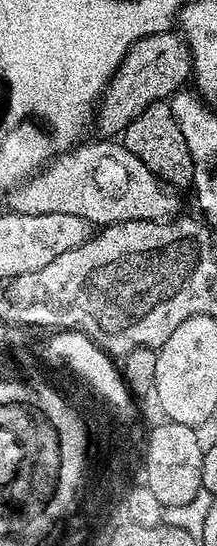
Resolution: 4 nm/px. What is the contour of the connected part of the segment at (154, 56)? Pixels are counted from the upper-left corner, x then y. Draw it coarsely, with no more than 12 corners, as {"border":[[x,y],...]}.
{"border":[[182,33],[125,52],[97,103],[94,129],[122,135],[149,104],[188,85]]}

